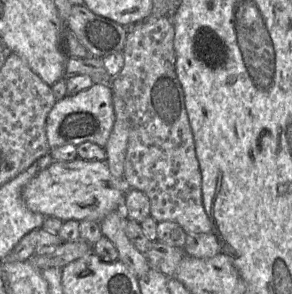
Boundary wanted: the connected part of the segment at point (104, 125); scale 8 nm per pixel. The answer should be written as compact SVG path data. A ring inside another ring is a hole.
M93 84L74 96L57 101L46 120L46 135L51 149L93 142L105 148L115 122L113 92L110 85Z

